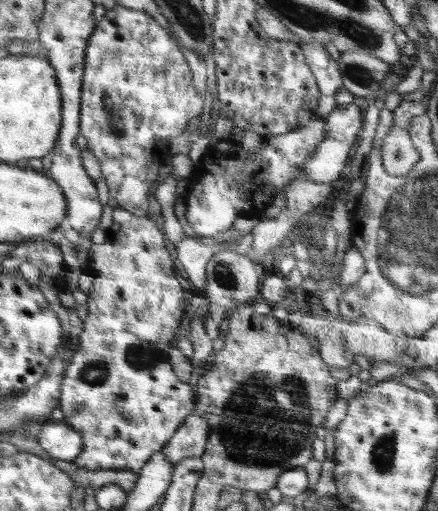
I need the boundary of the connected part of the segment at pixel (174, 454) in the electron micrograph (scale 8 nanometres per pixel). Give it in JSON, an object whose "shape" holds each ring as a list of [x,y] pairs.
{"shape":[[[196,409],[184,419],[182,426],[174,436],[160,448],[168,459],[176,464],[188,457],[200,457],[204,454],[208,440],[208,421]]]}

